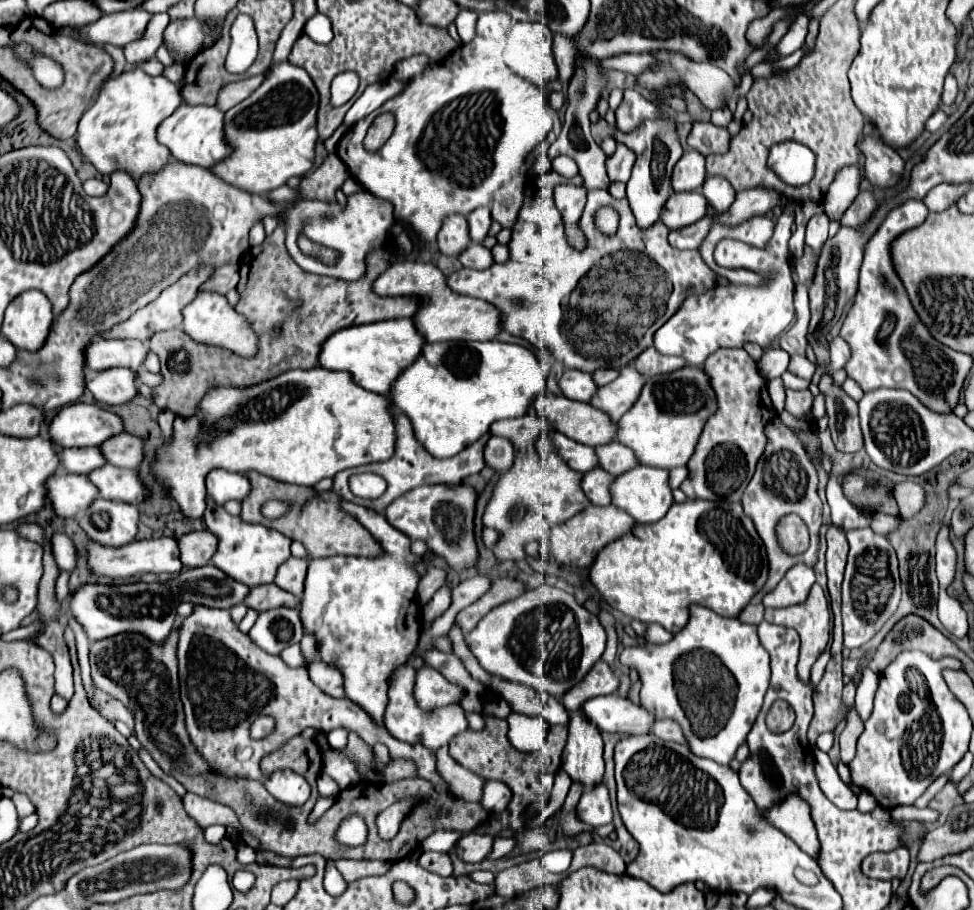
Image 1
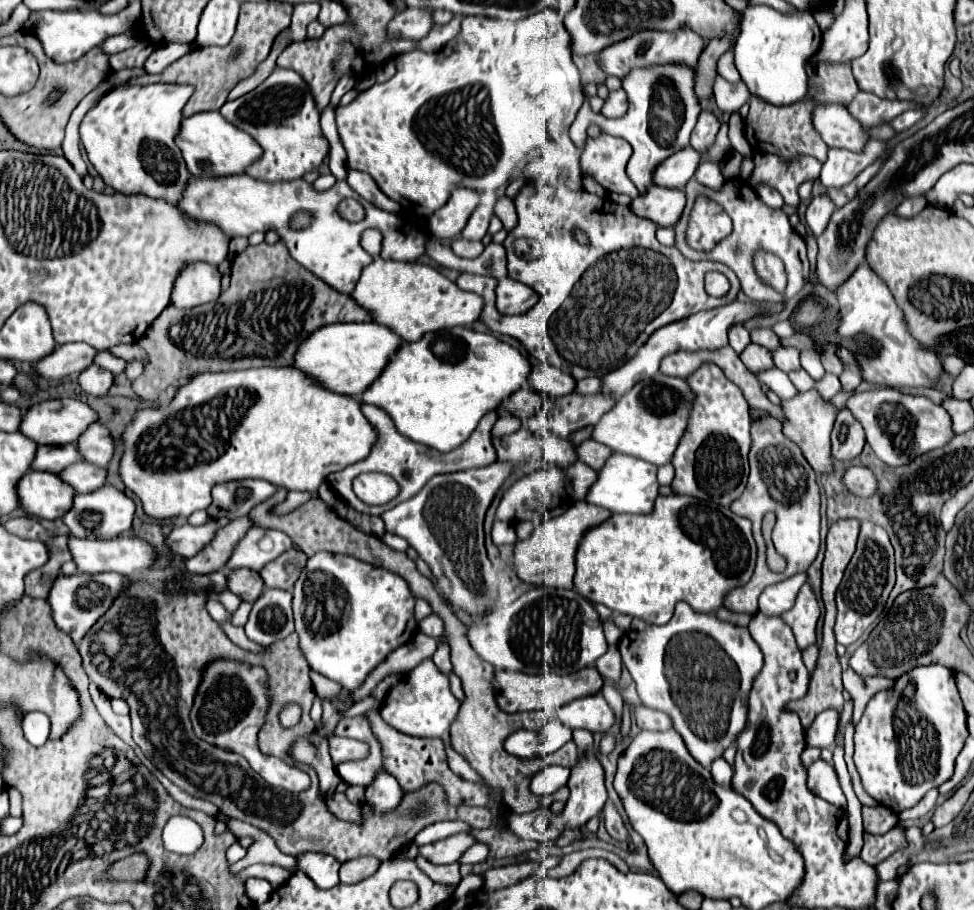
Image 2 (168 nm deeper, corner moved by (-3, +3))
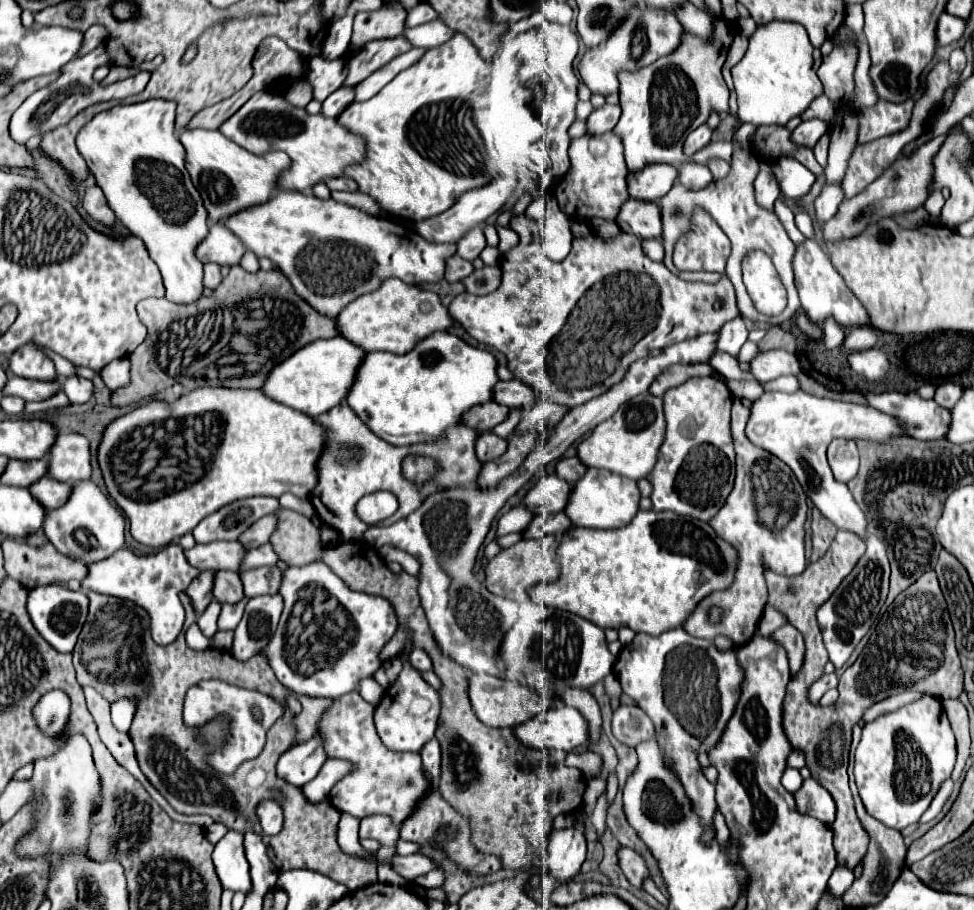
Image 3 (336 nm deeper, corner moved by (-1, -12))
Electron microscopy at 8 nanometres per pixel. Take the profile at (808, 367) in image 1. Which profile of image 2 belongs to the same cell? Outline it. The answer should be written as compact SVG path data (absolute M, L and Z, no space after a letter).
M779 346L771 352L771 356L773 356L773 364L783 372L791 372L791 370L801 368L799 350L793 346Z

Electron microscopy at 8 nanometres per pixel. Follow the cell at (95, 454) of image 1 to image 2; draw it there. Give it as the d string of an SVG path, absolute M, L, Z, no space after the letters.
M63 444L63 446L37 446L35 458L31 462L31 470L41 472L61 472L61 468L69 466L71 462L81 462L77 456L75 444Z

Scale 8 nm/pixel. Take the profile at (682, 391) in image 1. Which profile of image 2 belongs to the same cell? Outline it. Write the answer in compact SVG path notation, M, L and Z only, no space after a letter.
M657 374L641 384L635 384L615 406L601 416L595 424L591 438L599 444L605 444L613 452L637 456L655 466L669 464L673 456L673 448L677 448L677 440L681 440L687 424L689 408L693 406L693 392L683 378L671 378L665 374Z

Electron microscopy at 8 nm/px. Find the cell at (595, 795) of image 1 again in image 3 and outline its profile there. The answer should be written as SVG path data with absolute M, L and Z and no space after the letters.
M619 847L617 857L619 857L619 867L625 873L625 877L629 879L629 883L635 885L635 887L641 887L643 879L649 877L649 871L647 871L645 861L641 859L641 855L637 855L629 847Z

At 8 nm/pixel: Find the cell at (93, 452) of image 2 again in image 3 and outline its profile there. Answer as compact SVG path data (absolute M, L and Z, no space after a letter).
M61 433L49 453L49 477L73 485L91 479L91 475L89 439L79 433Z

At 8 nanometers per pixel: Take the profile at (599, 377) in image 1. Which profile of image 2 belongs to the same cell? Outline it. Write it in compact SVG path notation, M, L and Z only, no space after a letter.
M589 378L589 380L579 380L577 384L575 384L575 394L583 394L583 396L587 396L587 394L597 394L599 392L599 386L601 386L601 378Z

